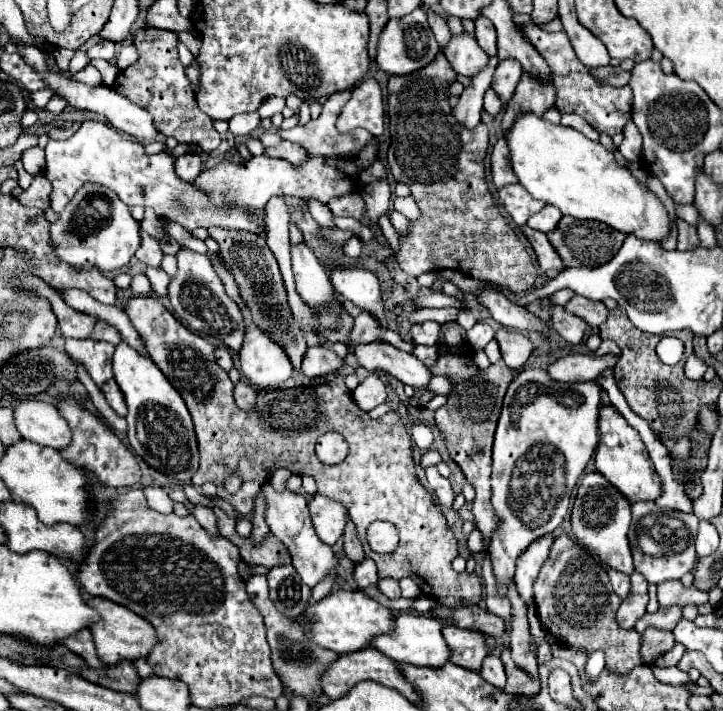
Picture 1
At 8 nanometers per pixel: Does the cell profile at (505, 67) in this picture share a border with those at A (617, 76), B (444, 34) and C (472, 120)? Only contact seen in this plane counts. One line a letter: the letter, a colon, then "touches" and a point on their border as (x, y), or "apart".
A: apart
B: apart
C: touches (492, 74)

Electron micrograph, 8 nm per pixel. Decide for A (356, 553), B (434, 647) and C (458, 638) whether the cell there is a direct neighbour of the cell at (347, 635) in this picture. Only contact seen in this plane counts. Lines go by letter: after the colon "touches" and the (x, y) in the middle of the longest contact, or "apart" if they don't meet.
A: apart
B: touches (384, 634)
C: apart

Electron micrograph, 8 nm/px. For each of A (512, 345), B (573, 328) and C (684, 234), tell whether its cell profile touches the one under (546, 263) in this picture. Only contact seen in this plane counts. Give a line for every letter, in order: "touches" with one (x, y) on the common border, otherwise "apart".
A: apart
B: apart
C: apart

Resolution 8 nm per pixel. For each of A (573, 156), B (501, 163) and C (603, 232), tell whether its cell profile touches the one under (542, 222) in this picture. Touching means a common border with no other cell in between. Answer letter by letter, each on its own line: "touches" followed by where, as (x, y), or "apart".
A: touches (556, 207)
B: apart
C: touches (556, 226)

